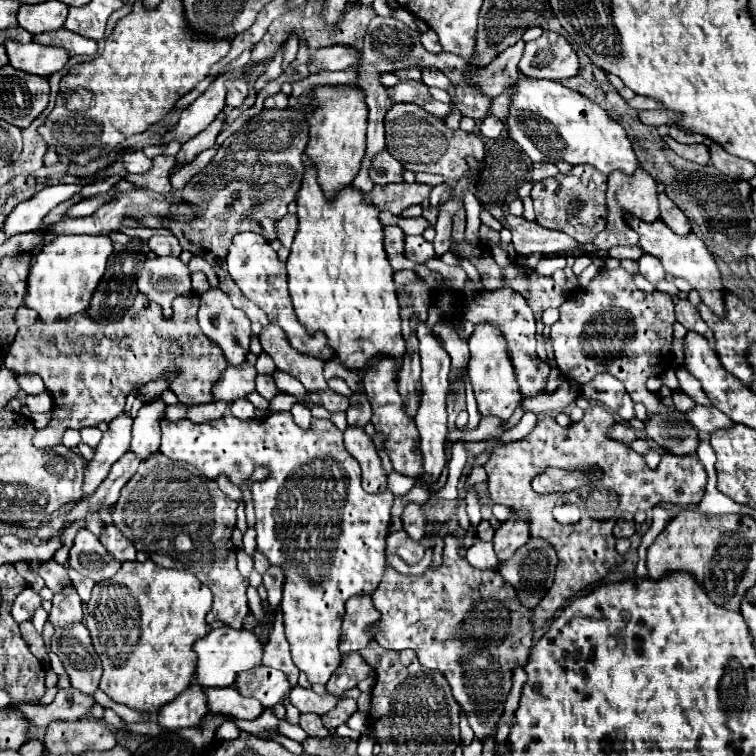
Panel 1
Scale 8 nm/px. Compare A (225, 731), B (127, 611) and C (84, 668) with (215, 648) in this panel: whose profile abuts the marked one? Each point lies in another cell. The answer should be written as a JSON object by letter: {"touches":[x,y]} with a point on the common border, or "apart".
{"A":"apart","B":{"touches":[195,654]},"C":"apart"}

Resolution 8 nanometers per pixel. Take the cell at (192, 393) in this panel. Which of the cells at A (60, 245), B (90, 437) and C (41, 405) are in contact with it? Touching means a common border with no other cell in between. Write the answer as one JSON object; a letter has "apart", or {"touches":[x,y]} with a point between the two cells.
{"A":{"touches":[61,319]},"B":{"touches":[88,426]},"C":{"touches":[52,399]}}

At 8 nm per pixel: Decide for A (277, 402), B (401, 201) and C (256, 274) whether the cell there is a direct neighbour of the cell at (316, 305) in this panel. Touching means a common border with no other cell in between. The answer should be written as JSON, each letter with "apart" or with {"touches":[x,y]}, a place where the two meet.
{"A":"apart","B":{"touches":[371,202]},"C":{"touches":[297,316]}}

